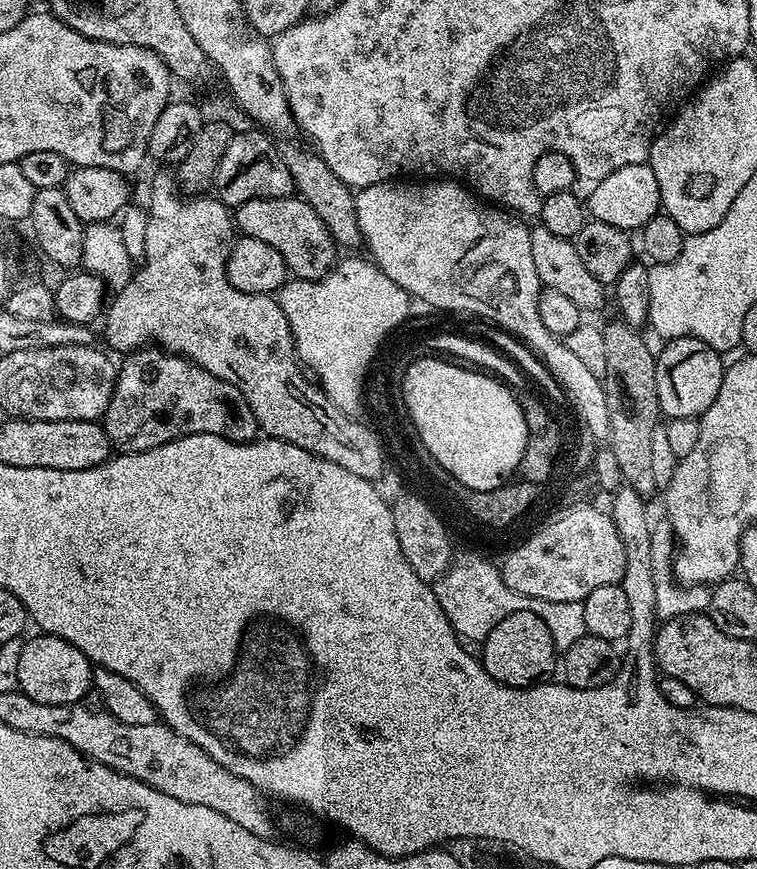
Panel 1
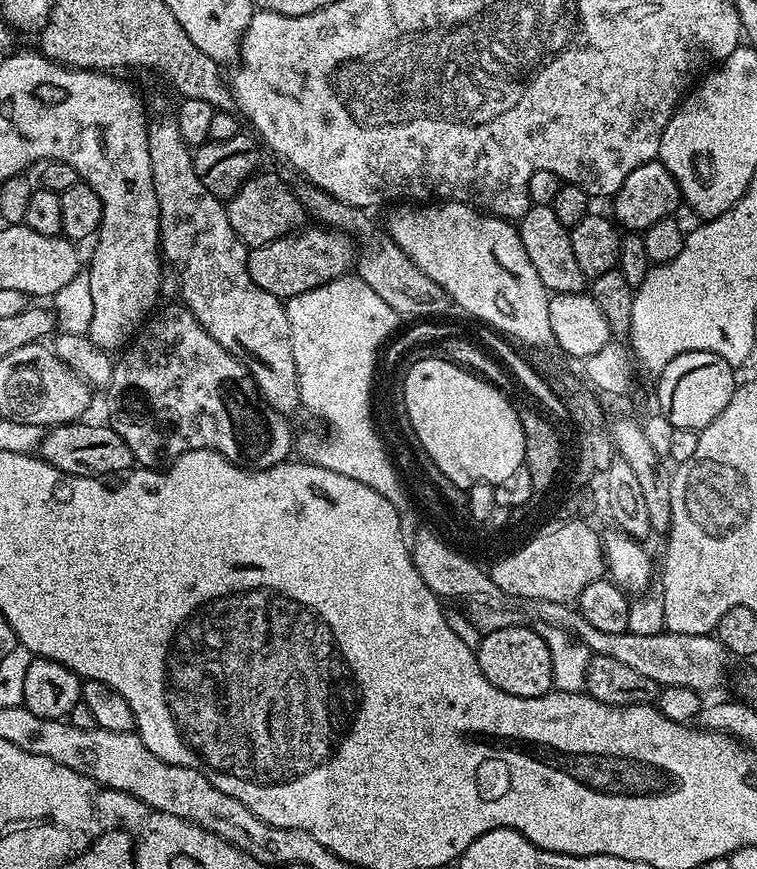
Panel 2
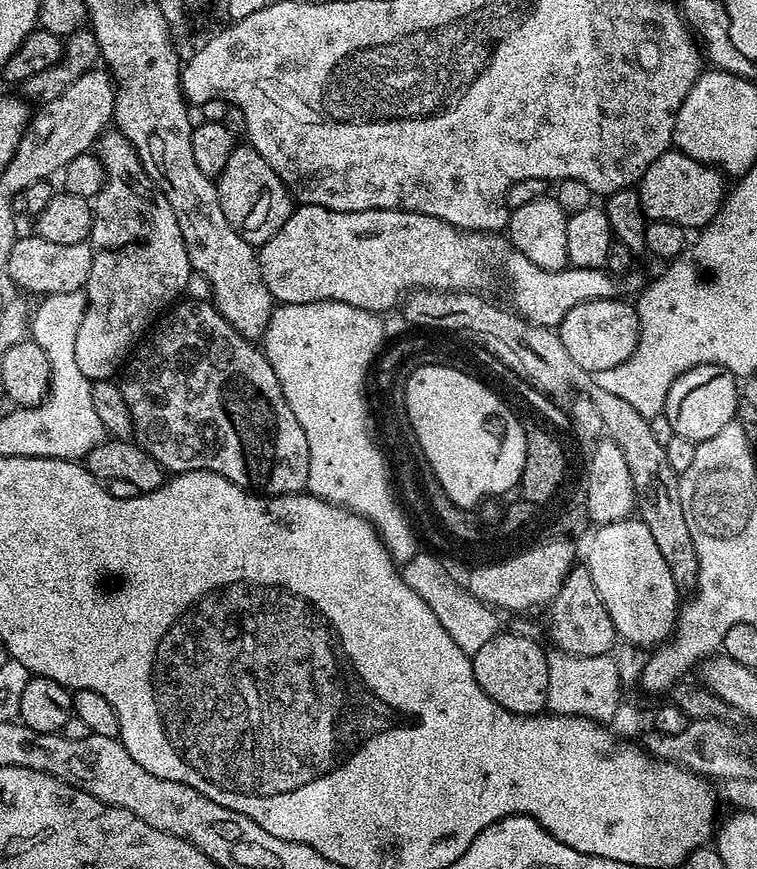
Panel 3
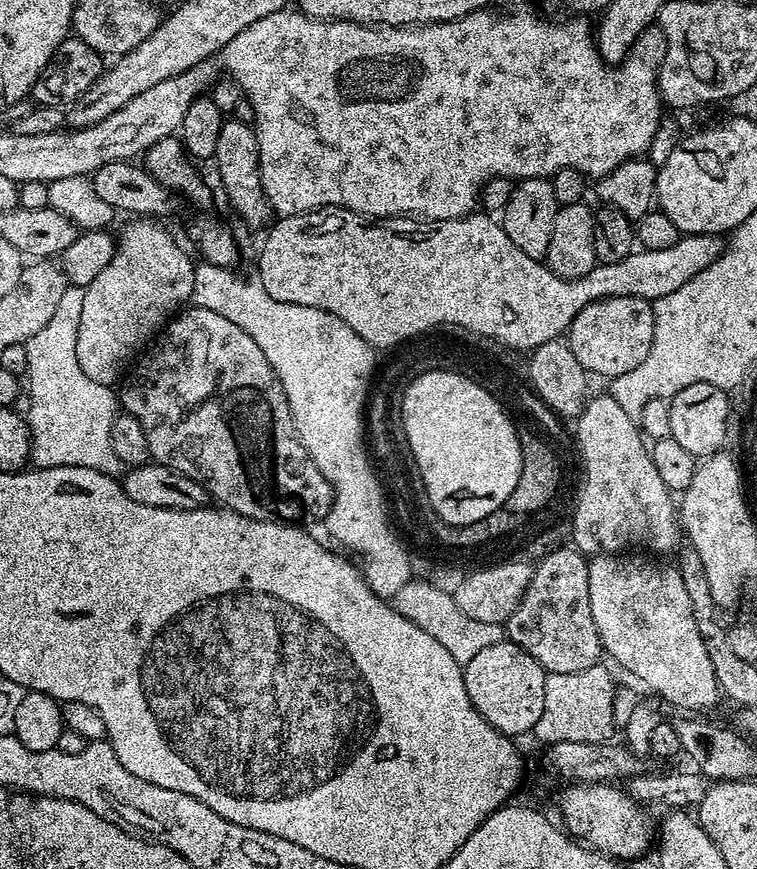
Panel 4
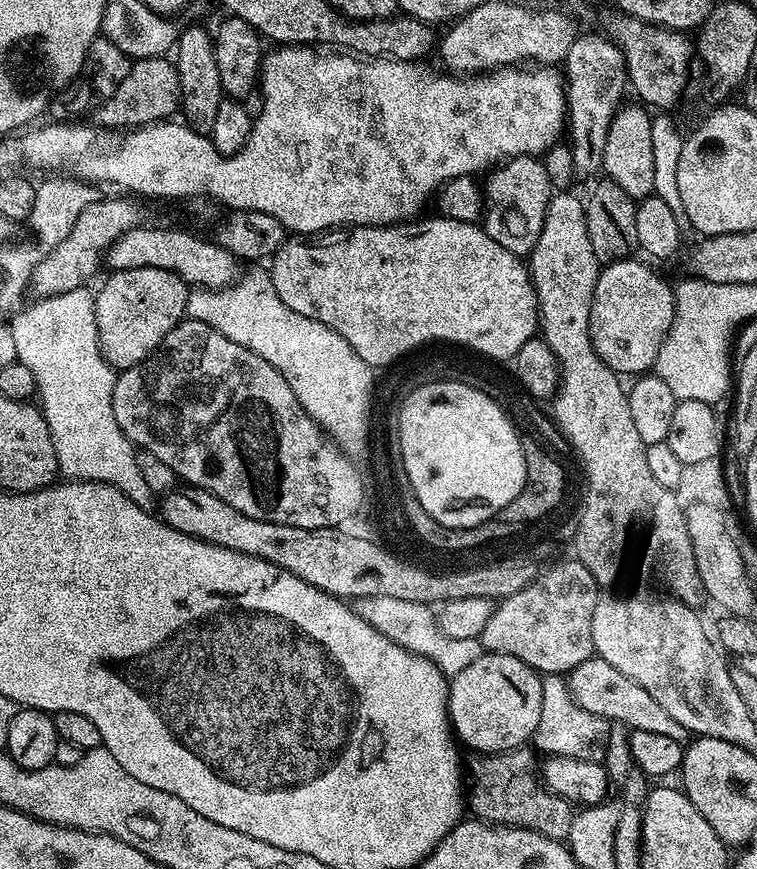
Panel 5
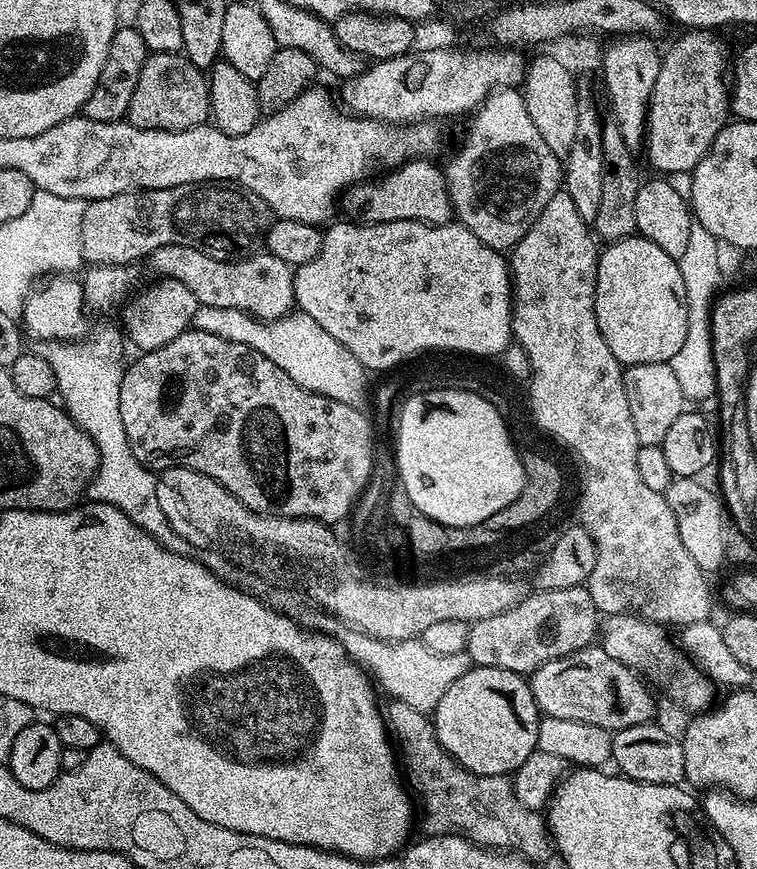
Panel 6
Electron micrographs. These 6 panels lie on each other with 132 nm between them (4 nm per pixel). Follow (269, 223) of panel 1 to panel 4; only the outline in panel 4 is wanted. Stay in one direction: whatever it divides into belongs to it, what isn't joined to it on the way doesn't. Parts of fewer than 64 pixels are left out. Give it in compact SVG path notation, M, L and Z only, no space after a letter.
M231 118L225 119L222 132L218 134L215 164L216 172L220 175L220 184L228 195L229 206L240 215L242 223L249 224L252 228L263 229L273 219L274 213L260 181L259 148L255 127Z

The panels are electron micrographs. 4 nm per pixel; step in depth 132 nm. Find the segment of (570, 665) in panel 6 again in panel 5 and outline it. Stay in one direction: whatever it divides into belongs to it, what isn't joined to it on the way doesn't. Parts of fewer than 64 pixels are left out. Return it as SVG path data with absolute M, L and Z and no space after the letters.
M593 654L582 666L567 673L568 689L570 694L582 706L582 710L590 710L590 714L598 714L598 718L607 720L613 724L625 724L629 730L637 732L638 730L647 730L653 734L666 734L666 738L684 742L689 739L690 733L684 729L677 721L672 718L638 684L622 674L622 671L616 670L610 662L601 660L596 654Z

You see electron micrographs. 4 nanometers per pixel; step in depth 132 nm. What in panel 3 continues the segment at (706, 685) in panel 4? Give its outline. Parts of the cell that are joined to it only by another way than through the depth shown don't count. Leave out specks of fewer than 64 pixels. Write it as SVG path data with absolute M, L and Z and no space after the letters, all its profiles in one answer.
M632 516L616 523L597 525L590 530L577 535L574 547L583 567L590 570L617 635L636 647L650 648L665 643L675 631L680 589L650 530L639 518Z

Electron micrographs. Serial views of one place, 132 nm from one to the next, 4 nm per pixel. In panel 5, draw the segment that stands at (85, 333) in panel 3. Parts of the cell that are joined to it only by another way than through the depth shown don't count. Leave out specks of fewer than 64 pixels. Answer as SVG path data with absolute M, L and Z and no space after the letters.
M157 268L112 272L109 277L100 292L95 293L100 352L114 369L133 368L160 345L162 338L166 338L176 324L185 319L190 288L182 278L178 278L178 274Z

